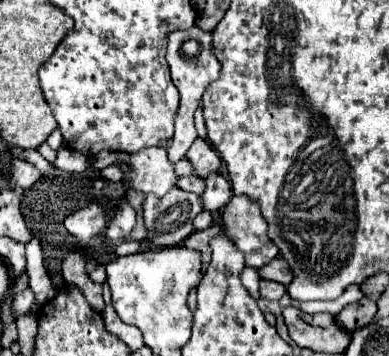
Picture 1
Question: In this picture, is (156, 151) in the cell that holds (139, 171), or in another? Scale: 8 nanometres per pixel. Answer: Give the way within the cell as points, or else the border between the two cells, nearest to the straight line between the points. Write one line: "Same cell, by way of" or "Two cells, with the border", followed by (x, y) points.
Same cell, by way of (148, 168)

